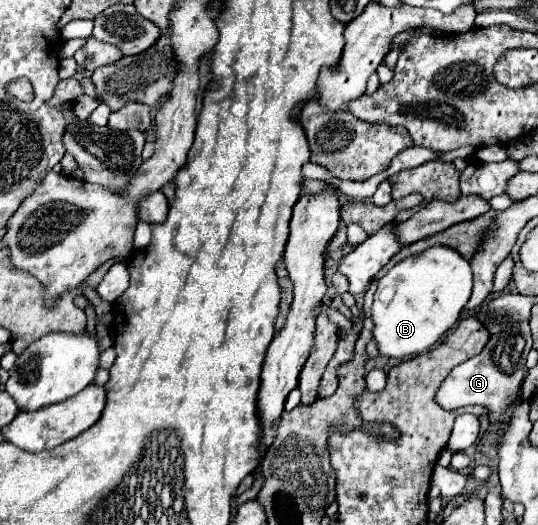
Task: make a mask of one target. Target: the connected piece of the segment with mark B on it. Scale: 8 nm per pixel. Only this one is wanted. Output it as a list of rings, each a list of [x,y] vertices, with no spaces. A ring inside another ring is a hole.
[[[432,246],[422,254],[410,256],[396,264],[384,278],[378,280],[378,288],[372,304],[372,322],[374,322],[374,342],[378,346],[380,356],[384,358],[408,358],[420,352],[426,352],[432,344],[436,344],[446,330],[454,326],[460,316],[460,310],[468,302],[472,292],[472,270],[466,258],[456,254],[456,250],[448,246]]]

